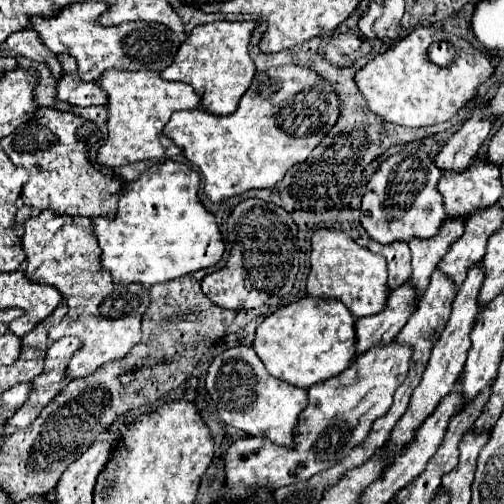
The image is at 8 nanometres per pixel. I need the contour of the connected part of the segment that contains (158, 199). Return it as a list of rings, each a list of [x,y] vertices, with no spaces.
[[[163,161],[159,165],[151,165],[147,171],[141,173],[137,181],[133,181],[133,187],[125,189],[119,199],[115,217],[89,219],[101,247],[101,269],[109,271],[117,285],[139,283],[143,287],[153,287],[157,283],[165,283],[219,263],[225,245],[221,241],[219,227],[213,215],[201,205],[197,197],[199,183],[199,175],[189,165],[177,161]]]

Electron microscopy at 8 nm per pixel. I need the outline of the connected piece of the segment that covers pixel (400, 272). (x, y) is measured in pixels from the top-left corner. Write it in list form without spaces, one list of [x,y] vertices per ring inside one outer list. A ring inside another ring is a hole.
[[[369,241],[369,251],[379,253],[387,259],[389,265],[389,287],[395,289],[401,283],[405,283],[411,277],[411,251],[405,241],[393,241],[387,245],[381,245],[377,241]]]

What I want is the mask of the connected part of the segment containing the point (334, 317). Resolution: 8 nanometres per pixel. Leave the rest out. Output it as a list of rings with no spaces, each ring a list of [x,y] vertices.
[[[303,297],[293,301],[259,323],[253,349],[267,371],[299,389],[309,389],[345,369],[355,359],[355,319],[341,301]]]

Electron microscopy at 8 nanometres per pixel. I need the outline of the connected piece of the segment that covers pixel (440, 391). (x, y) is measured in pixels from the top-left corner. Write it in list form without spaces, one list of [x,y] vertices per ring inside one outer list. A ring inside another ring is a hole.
[[[473,265],[467,273],[467,279],[463,281],[455,301],[453,301],[453,313],[447,321],[447,327],[445,331],[441,333],[439,341],[435,343],[433,351],[431,351],[431,359],[427,363],[427,369],[423,373],[423,379],[421,383],[417,385],[417,389],[413,391],[413,397],[411,397],[411,403],[407,407],[407,411],[403,413],[403,417],[397,421],[391,437],[395,437],[395,441],[399,441],[399,449],[395,449],[395,455],[413,439],[413,433],[415,429],[421,425],[421,421],[431,413],[435,411],[437,403],[441,401],[441,397],[445,397],[451,389],[453,389],[453,383],[459,379],[461,371],[463,371],[463,365],[465,365],[465,359],[467,359],[467,351],[471,347],[471,329],[475,327],[475,319],[477,319],[477,313],[479,313],[479,289],[485,281],[485,273],[483,273],[483,267],[481,265]]]

